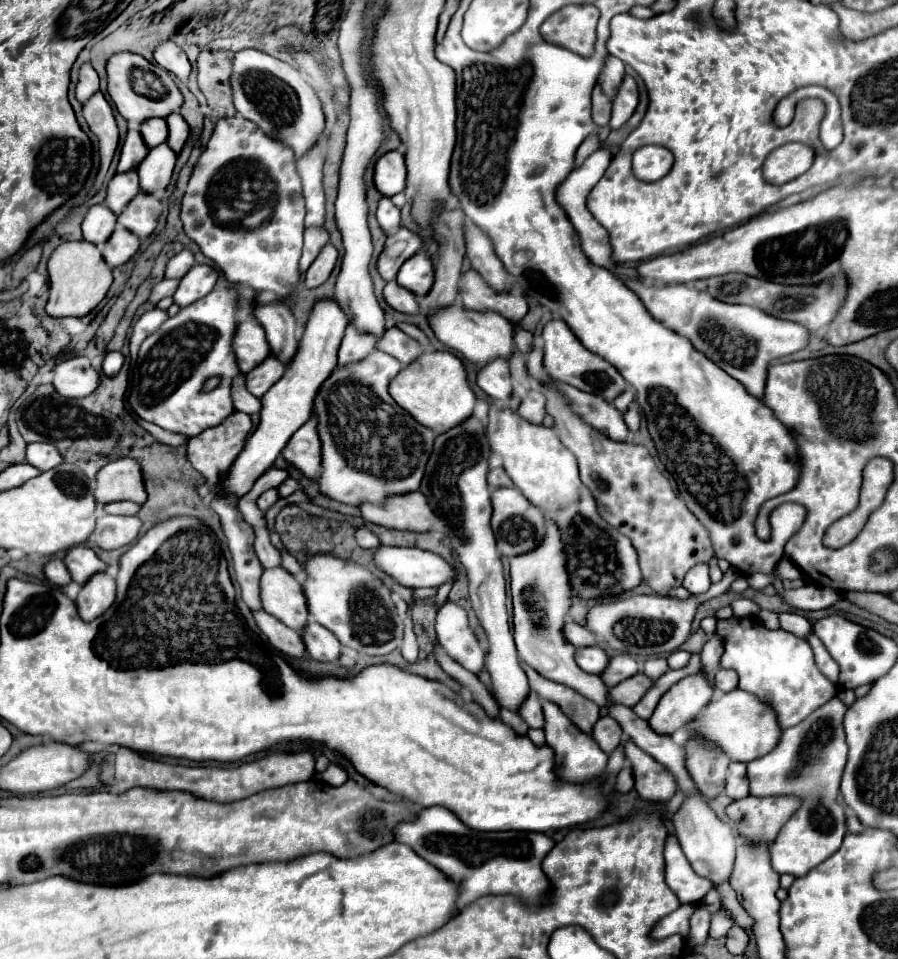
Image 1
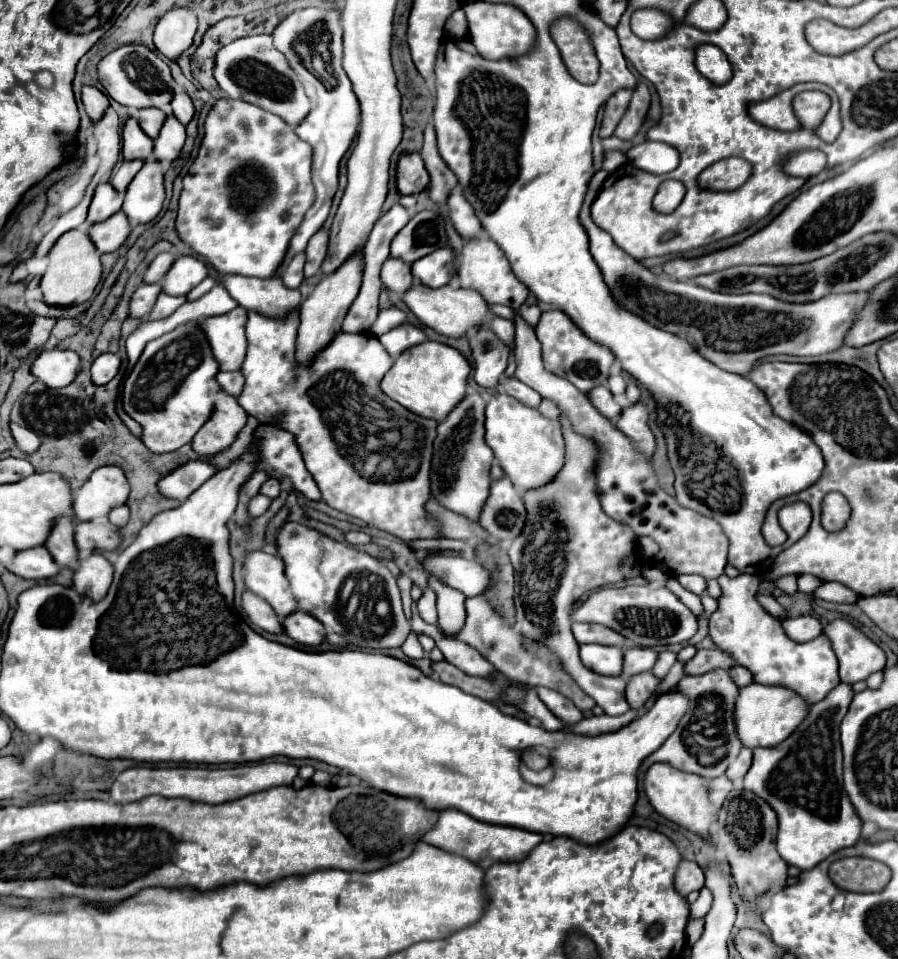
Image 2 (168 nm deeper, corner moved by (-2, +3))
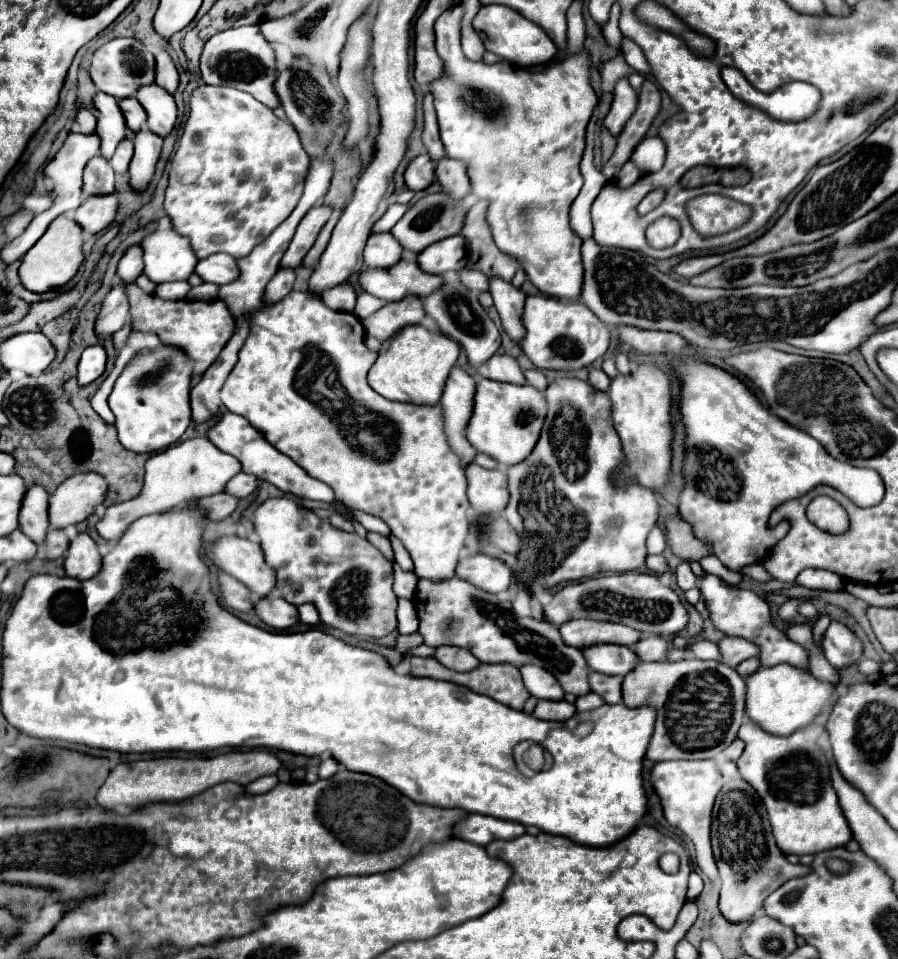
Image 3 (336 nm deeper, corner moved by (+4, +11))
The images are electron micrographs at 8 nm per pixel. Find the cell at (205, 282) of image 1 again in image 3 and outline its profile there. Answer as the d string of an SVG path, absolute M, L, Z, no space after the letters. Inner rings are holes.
M156 230L148 234L142 242L144 248L144 274L154 282L172 282L172 280L188 280L188 276L196 268L196 254L184 236L178 236L174 230Z

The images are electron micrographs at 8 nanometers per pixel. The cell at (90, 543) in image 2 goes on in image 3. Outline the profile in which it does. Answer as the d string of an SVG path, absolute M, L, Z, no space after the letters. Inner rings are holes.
M52 528L46 536L46 558L54 560L54 558L64 556L64 552L68 550L68 544L70 544L70 538L68 538L66 530Z

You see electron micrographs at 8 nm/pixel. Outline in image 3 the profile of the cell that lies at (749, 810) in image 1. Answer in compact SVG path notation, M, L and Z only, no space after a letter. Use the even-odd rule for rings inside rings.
M730 780L716 798L712 812L712 850L722 878L720 910L730 922L750 920L776 886L810 872L808 866L790 864L780 852L762 798L744 780Z

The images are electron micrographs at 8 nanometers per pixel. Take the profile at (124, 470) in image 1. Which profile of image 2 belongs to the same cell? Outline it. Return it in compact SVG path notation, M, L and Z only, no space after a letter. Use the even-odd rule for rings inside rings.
M104 466L92 472L92 476L76 490L74 496L74 516L76 524L92 522L96 526L110 524L108 514L112 508L118 508L128 498L126 476L120 468Z

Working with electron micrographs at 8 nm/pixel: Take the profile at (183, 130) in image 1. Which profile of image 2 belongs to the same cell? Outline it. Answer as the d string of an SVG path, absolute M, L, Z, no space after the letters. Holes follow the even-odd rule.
M176 88L170 106L172 106L172 112L178 116L178 120L182 120L182 124L188 124L188 122L192 120L192 116L194 116L194 106L192 106L190 96L188 96L184 90Z

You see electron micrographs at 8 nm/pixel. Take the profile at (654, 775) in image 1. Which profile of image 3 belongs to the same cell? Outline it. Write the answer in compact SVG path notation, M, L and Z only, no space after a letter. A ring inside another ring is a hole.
M696 760L696 762L658 762L650 770L652 788L660 796L660 804L664 808L666 820L680 828L696 846L696 860L700 870L712 878L718 880L718 868L712 856L712 844L710 844L710 814L714 806L714 798L722 788L722 776L716 768L714 760Z

